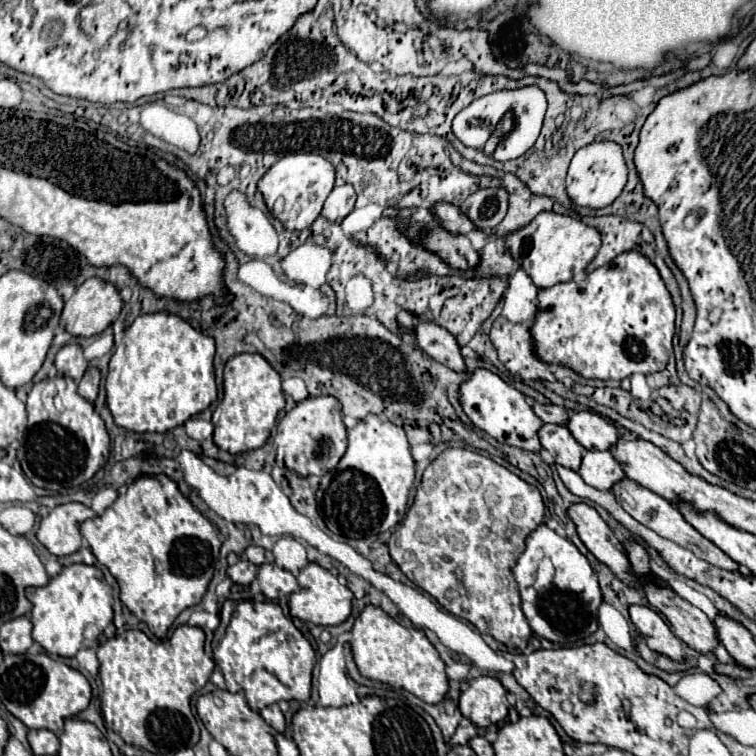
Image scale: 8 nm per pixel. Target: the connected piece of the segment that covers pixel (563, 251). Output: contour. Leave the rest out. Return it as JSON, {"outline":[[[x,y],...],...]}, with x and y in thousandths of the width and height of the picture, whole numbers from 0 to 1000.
{"outline":[[[713,282],[694,303],[687,303],[684,308],[668,313],[668,324],[676,340],[705,369],[705,374],[718,382],[755,372],[763,361],[769,361],[790,337],[795,313],[790,303],[769,295],[766,290],[737,282]]]}

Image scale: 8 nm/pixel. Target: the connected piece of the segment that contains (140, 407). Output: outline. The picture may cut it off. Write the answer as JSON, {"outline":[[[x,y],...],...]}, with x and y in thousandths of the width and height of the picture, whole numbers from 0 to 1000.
{"outline":[[[226,414],[184,417],[163,440],[139,504],[142,538],[152,562],[192,573],[224,570],[271,544],[287,528],[282,496],[284,451]]]}

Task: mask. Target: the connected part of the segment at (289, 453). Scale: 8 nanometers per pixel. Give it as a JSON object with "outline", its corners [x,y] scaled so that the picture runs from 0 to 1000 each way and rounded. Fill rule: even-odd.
{"outline":[[[406,525],[393,533],[366,562],[364,589],[377,599],[377,618],[406,631],[443,620],[459,591],[459,570],[451,554],[451,533],[443,525]]]}

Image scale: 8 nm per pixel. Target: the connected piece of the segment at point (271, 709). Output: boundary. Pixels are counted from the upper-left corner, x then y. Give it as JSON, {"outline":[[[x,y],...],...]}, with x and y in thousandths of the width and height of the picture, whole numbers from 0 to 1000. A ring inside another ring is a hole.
{"outline":[[[366,930],[353,933],[353,935],[345,940],[345,948],[348,948],[364,967],[369,967],[369,970],[377,967],[377,948],[374,948],[374,943],[372,943],[372,938],[369,938]]]}

